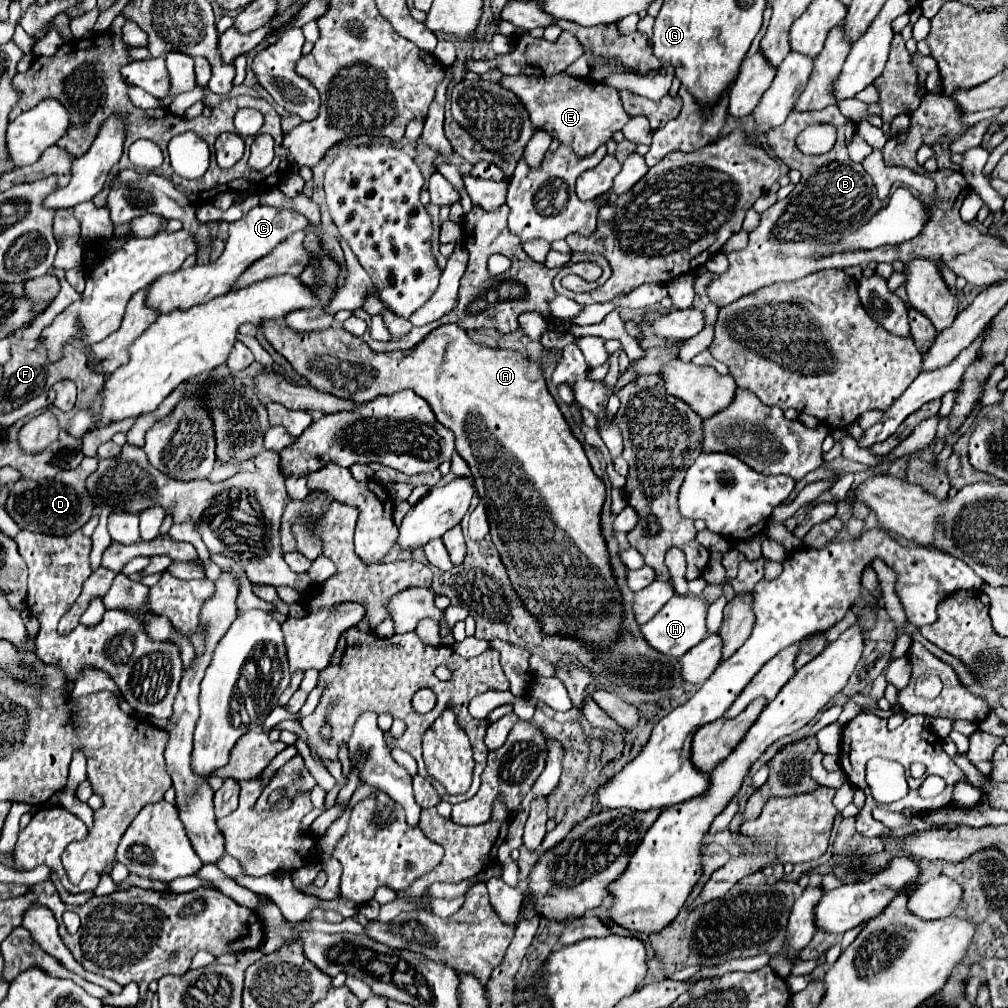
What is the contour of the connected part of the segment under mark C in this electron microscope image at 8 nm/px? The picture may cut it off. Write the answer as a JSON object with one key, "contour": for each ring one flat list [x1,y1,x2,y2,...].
{"contour":[[256,206,242,220,236,220,230,224,230,238,226,242,222,256,216,262,196,264,196,266,186,268,186,270,178,270,178,272,170,272,166,276,160,276,152,284,152,288,146,296,148,298,146,302,150,302,152,308,166,314,166,312,172,312,176,308,186,310,194,304,208,302,214,296,226,294,248,266,252,266,262,256,270,254,290,234,294,234,298,230,306,230,306,228,308,228,308,220,302,214,296,214,292,210,276,210,272,206]]}

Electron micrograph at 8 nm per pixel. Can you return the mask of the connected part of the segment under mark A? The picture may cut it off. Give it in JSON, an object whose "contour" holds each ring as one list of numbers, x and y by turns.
{"contour":[[268,320,266,324,260,324,260,330,268,338,268,342,276,348,276,352,280,352,300,376,304,376,314,388,318,388,322,392,330,392,330,394,334,394,338,398,348,398,348,400,354,400,358,404,370,402,376,396,386,396,386,392,414,390,418,396,422,396,430,404,430,408,434,410,436,418,446,428,450,428,454,432,454,436,456,436,456,450,468,462,468,466,472,470,476,492,478,492,480,500,486,506,492,542,494,542,496,550,500,552,502,564,506,566,508,578,510,578,512,586,514,586,516,594,520,596,524,608,536,620,540,618,542,634,544,636,554,636,556,634,556,636,562,636,562,638,574,638,574,640,580,640,580,642,584,642,584,644,588,644,588,646,592,646,596,650,612,648,616,644,616,640,620,636,620,630,622,630,622,620,624,620,624,608,622,606,624,604,622,604,622,594,620,594,620,590,616,586,616,576,614,576,614,570,610,566,608,546,606,546,606,540,604,540,604,534,602,534,602,524,600,524,600,514,602,514,602,506,604,506,604,500,606,500,606,488,604,488,604,482,592,472,592,466,590,466,590,462,588,462,588,458,584,454,582,444,572,436,570,426,566,424,562,412,558,410,554,398,550,396,550,392,546,388,546,382,544,382,544,376,540,372,540,368,542,368,540,360,530,360,530,358,524,358,518,352,510,352,510,350,492,350,492,348,486,348,486,346,474,344,468,338,467,332,464,332,462,328,458,328,456,324,448,324,448,326,440,326,440,328,432,330,430,336,426,336,426,340,418,342,410,350,394,350,394,352,384,352,384,354,374,352,368,344,364,344,362,338,348,334,346,330,336,330,336,328,328,328,328,330,322,330,322,332,314,332,314,334,298,334,298,332,292,332,284,322]]}

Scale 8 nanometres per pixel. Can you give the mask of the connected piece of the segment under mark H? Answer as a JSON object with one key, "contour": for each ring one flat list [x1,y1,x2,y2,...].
{"contour":[[676,594,674,598,670,598,670,602,662,608,662,612,658,612,658,616,654,616,654,620,646,622,642,626,642,634,644,638,650,642,652,648,656,648,658,652,664,652,668,656,684,656,690,648,694,648,696,644,700,644,706,634,706,614,708,614,708,606,710,602,706,602,704,596,696,596,696,594]]}

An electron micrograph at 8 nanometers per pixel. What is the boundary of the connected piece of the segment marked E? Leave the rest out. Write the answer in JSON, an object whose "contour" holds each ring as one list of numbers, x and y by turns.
{"contour":[[566,72,556,76,502,76,498,84,520,98,530,114,534,130,546,130,552,140,556,140,560,146,572,148,578,158,590,156,600,144,606,144,612,134,622,130,632,118,624,110,616,88,588,78,576,78]]}

